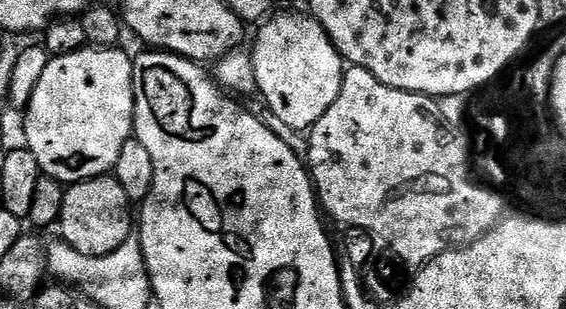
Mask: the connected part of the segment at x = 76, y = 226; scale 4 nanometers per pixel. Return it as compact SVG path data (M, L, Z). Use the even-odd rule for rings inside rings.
M115 176L71 183L64 191L58 223L59 237L82 256L106 256L134 234L134 206Z

